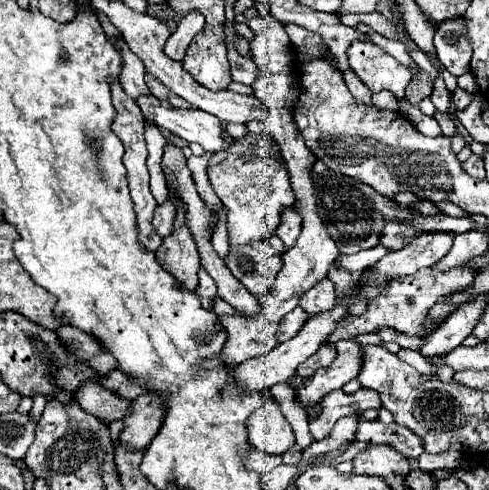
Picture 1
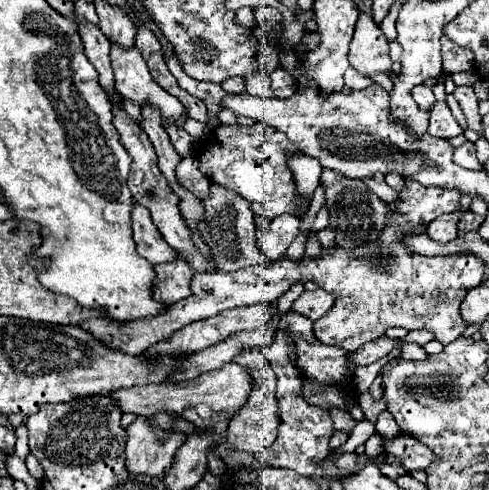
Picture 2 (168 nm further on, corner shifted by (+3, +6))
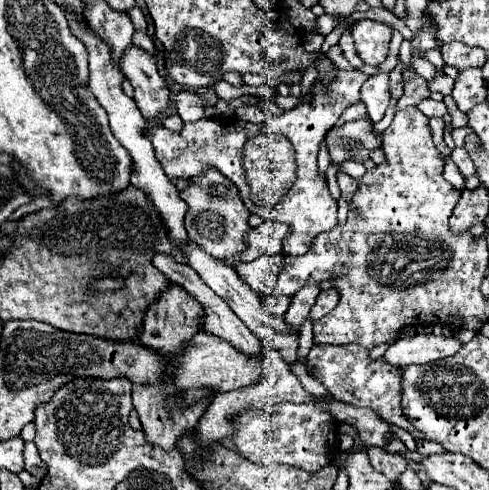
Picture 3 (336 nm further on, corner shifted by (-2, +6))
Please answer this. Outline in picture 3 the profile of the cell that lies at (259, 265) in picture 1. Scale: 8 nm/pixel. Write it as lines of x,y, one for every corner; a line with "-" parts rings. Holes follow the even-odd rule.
209,169
207,173
193,177
191,187
181,193
181,199
189,205
185,217
185,229
195,243
207,249
207,253
227,261
227,257
233,259
247,249
245,239
251,229
247,223
251,213
245,209
235,185
227,177
223,177
217,169

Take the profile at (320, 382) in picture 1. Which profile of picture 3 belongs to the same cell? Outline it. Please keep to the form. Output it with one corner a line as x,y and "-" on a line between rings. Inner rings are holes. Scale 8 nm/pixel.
413,335
395,339
383,353
383,361
399,367
411,363
431,363
443,357
451,357
459,351
461,343
455,337
435,337
435,335

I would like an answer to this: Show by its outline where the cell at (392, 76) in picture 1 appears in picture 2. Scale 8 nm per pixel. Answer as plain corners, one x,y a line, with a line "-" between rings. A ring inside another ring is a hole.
362,13
350,43
350,51
348,51
348,59
350,65
362,73
376,73
376,71
384,71
390,69
392,61
388,57
388,39
386,35
380,31
378,23

